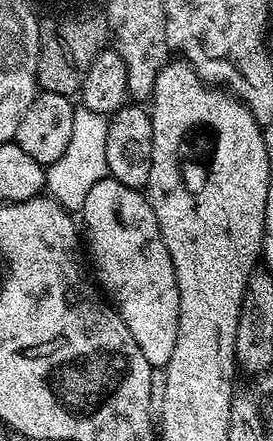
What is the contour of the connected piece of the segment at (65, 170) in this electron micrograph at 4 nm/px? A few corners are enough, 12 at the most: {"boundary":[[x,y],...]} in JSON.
{"boundary":[[76,109],[61,160],[46,167],[46,193],[82,211],[108,177],[108,119]]}

